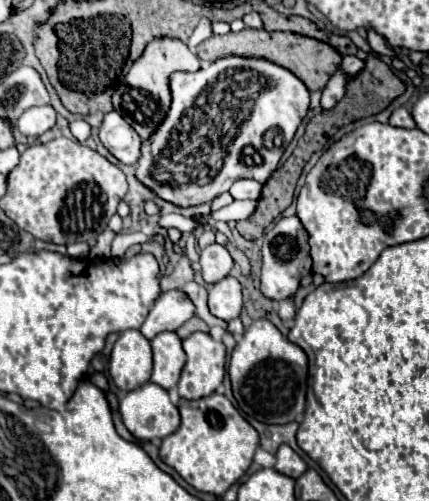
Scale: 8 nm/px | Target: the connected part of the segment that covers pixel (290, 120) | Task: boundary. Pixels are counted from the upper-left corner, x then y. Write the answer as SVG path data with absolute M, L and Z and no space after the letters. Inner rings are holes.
M228 56L228 58L220 58L212 64L202 64L202 68L198 72L180 72L180 74L172 74L172 106L168 112L168 118L164 118L164 122L158 126L156 134L144 142L142 146L142 162L146 162L148 166L138 166L138 180L144 182L146 186L150 186L160 198L178 204L178 206L196 206L196 204L204 204L204 202L212 202L214 198L218 198L220 194L228 192L232 182L240 180L240 178L254 178L260 184L264 184L270 174L276 170L286 146L290 144L290 140L294 138L300 122L306 118L310 108L310 94L308 88L304 86L304 82L300 82L300 78L296 78L290 70L284 70L282 66L276 66L274 62L262 60L262 58L240 58L240 56ZM230 68L236 68L236 80L234 76L230 76ZM218 78L230 78L226 80L228 86L222 88L222 110L224 110L224 134L212 134L214 140L210 138L210 142L206 146L210 146L208 150L202 150L202 154L206 158L202 158L204 162L214 162L214 166L206 166L206 168L196 168L194 166L194 136L192 134L184 134L176 132L176 126L180 128L182 118L186 116L186 112L190 108L196 106L198 96L214 86L218 82ZM282 136L282 142L276 146L274 138ZM252 146L254 154L244 154L244 148Z

